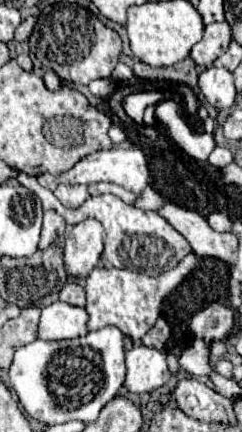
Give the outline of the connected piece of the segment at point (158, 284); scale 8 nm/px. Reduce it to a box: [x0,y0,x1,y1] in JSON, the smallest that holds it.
[85,253,197,341]

